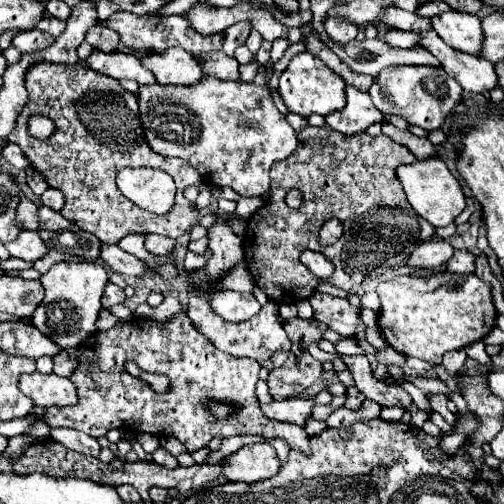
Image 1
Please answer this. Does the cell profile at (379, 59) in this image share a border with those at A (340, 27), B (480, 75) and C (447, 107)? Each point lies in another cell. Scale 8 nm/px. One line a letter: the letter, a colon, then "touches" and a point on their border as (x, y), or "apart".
A: touches (342, 43)
B: touches (431, 53)
C: touches (408, 64)

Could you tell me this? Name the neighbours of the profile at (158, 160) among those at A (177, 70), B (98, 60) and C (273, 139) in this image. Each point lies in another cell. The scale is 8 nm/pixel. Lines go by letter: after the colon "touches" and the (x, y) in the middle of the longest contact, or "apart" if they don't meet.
A: apart
B: touches (100, 72)
C: touches (159, 152)

